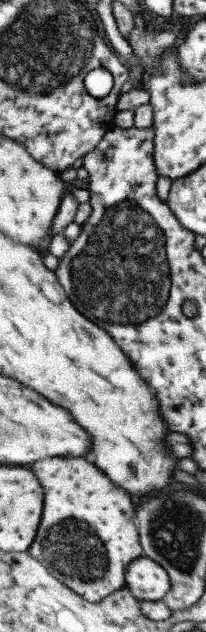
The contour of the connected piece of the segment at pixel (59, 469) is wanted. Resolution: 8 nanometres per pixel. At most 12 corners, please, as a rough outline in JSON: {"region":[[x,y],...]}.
{"region":[[85,458],[33,472],[30,553],[91,603],[144,555],[135,504]]}

